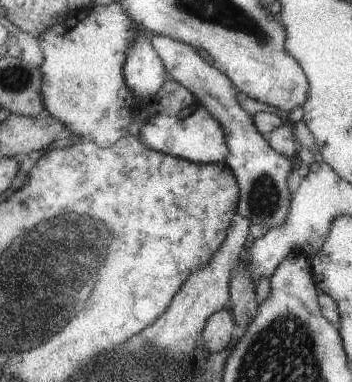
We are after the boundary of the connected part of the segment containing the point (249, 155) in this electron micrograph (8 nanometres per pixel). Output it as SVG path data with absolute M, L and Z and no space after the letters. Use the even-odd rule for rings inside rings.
M156 34L149 41L160 57L165 72L186 88L194 101L200 103L222 129L227 146L227 155L223 162L232 171L239 188L237 213L267 229L279 227L286 220L291 198L286 180L288 174L296 168L297 161L282 156L265 141L265 137L253 125L251 116L238 106L235 84L232 84L224 72L206 63L192 46Z

